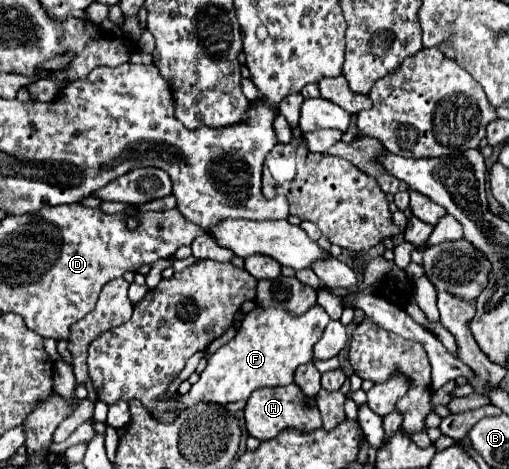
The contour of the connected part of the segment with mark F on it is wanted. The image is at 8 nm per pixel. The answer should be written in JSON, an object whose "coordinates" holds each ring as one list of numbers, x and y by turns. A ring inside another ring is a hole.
{"coordinates":[[318,304,302,316,286,310,254,308,242,318,236,336,222,348,218,348,216,354,208,360,208,366,200,374,200,380,192,386,188,394,180,396,180,402,186,408,192,408,198,402,230,404,238,400,248,400,254,390,264,386,292,384,296,368,312,362,314,344,324,334,326,324,328,314]]}

